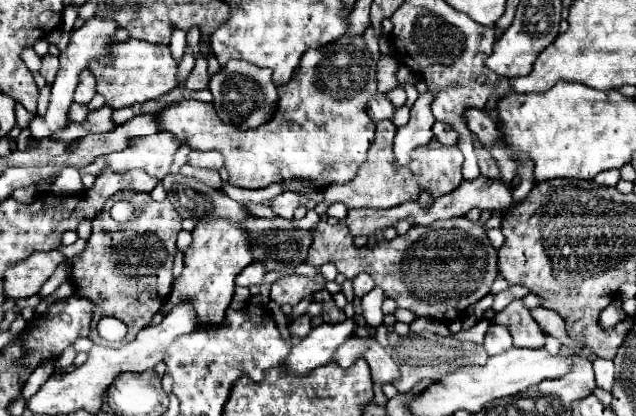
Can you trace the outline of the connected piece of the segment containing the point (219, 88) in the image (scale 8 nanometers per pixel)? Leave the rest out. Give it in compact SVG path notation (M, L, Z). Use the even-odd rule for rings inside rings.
M227 61L227 65L209 79L209 91L213 95L217 115L225 119L225 123L233 123L237 127L257 127L265 123L265 119L271 119L273 111L277 109L277 89L271 75L273 71L257 67L249 61Z

